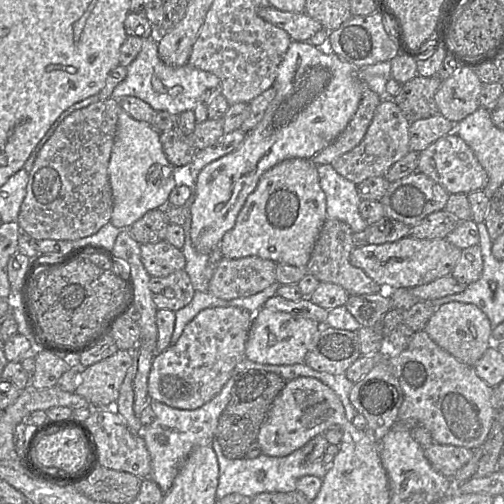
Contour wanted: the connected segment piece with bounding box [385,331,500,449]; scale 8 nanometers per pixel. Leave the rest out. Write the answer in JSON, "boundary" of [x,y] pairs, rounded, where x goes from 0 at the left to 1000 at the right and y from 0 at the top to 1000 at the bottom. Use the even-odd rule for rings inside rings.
{"boundary":[[[823,657],[808,690],[782,708],[766,708],[802,780],[802,796],[790,817],[792,835],[821,835],[843,847],[871,881],[944,891],[960,881],[976,847],[984,812],[974,798],[978,768],[952,750],[938,726],[931,726],[865,683],[843,657]]]}

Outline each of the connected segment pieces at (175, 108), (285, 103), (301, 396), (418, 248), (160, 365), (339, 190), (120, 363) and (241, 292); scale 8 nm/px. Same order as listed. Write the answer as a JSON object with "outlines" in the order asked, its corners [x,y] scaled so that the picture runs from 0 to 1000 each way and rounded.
{"outlines":[[[[312,71],[286,77],[276,107],[250,135],[250,155],[226,175],[222,194],[266,190],[296,206],[308,220],[349,228],[383,220],[405,183],[437,175],[437,157],[419,143],[397,139],[373,125],[359,133],[327,127],[313,105]]],[[[579,81],[563,117],[554,127],[550,137],[550,151],[542,169],[546,177],[546,190],[528,216],[522,234],[510,244],[506,252],[490,262],[484,280],[462,302],[431,315],[409,329],[405,329],[389,351],[389,393],[377,411],[379,423],[379,452],[377,470],[389,496],[401,504],[415,502],[425,494],[435,492],[435,484],[444,464],[462,452],[468,440],[468,433],[480,415],[490,391],[506,377],[514,361],[516,351],[524,341],[544,331],[552,323],[575,315],[575,313],[605,313],[619,315],[631,302],[649,292],[659,280],[663,280],[690,250],[692,242],[700,234],[710,208],[718,192],[720,159],[712,149],[712,135],[679,117],[665,107],[659,99],[655,105],[639,103],[629,91],[623,91],[607,81]]],[[[621,748],[569,754],[563,770],[544,792],[528,835],[516,849],[510,877],[520,901],[567,905],[603,885],[649,849],[688,837],[683,806],[661,772]]],[[[804,470],[782,480],[706,490],[694,504],[694,522],[718,534],[754,567],[819,571],[895,546],[915,496],[885,474]]],[[[468,607],[409,611],[365,651],[347,683],[308,706],[294,748],[300,792],[355,812],[389,812],[427,788],[456,752],[466,728],[488,710],[486,688],[506,619]]],[[[657,325],[629,327],[633,365],[647,387],[649,435],[688,442],[700,460],[726,454],[730,442],[712,421],[716,393],[706,365],[677,349]]],[[[236,692],[222,706],[167,728],[151,782],[173,792],[187,810],[226,806],[254,732],[264,722],[264,696]]],[[[512,508],[440,510],[415,560],[413,579],[446,595],[504,585],[548,560],[548,532],[550,522]]]]}

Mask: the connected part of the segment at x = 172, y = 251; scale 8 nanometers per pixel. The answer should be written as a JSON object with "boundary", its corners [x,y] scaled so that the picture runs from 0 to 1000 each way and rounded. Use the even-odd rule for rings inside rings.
{"boundary":[[[329,476],[280,484],[280,516],[298,550],[327,550],[369,526],[361,496]]]}

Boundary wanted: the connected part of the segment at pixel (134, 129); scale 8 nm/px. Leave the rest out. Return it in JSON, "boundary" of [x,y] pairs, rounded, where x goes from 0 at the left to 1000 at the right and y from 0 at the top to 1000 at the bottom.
{"boundary":[[[240,216],[214,327],[214,349],[226,401],[218,442],[234,454],[254,456],[294,419],[325,413],[333,405],[339,379],[351,369],[349,335],[333,319],[323,300],[317,262],[296,244],[268,238]]]}

